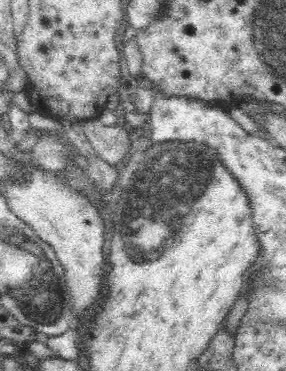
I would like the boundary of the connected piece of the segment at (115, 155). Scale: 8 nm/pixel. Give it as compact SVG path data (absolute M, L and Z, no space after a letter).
M99 118L82 122L84 133L92 144L96 155L109 165L116 166L129 156L131 140L135 132L124 122L117 122L112 126L105 126Z

